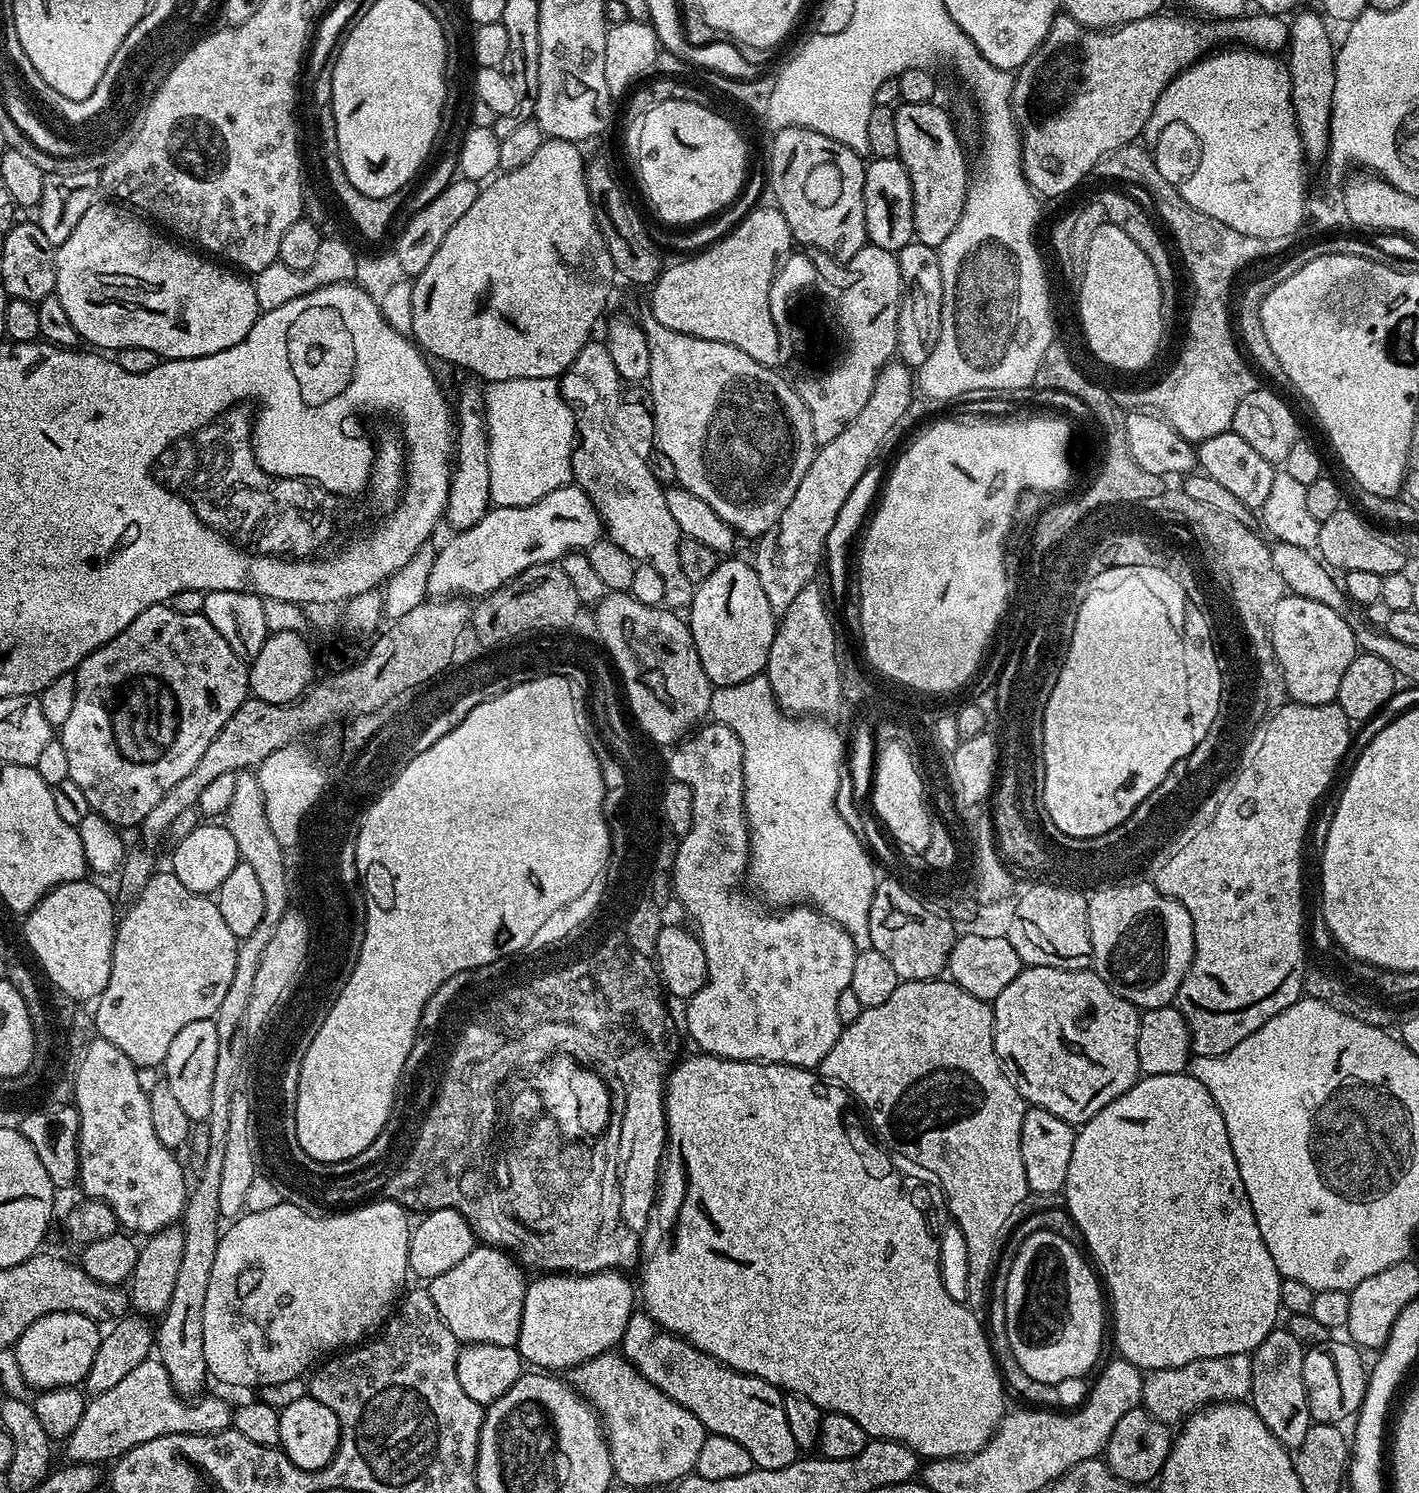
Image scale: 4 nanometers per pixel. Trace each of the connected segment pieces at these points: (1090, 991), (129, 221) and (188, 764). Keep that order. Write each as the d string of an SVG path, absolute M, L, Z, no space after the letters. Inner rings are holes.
M1028 966L1020 971L1018 978L1014 978L1014 982L1010 982L1010 986L1006 986L1006 990L1002 990L1002 994L998 994L998 998L992 1004L992 1033L994 1034L996 1053L1001 1064L1004 1065L1005 1072L1012 1077L1016 1088L1022 1094L1022 1098L1031 1107L1050 1110L1050 1114L1062 1118L1062 1122L1073 1126L1085 1124L1090 1118L1094 1118L1094 1114L1098 1114L1098 1110L1102 1110L1102 1106L1114 1102L1114 1098L1126 1094L1126 1090L1130 1090L1136 1085L1136 1081L1141 1075L1138 1066L1139 1025L1140 1012L1138 1009L1129 1000L1122 998L1117 992L1113 992L1111 986L1095 970L1071 972L1061 968L1034 968Z
M97 202L92 204L90 210L86 210L86 214L82 214L78 226L74 226L70 238L66 238L66 242L62 242L56 248L56 290L54 295L62 302L62 310L66 310L66 318L70 318L70 322L74 325L77 334L80 335L81 341L96 350L108 350L104 348L115 350L126 346L142 346L146 350L154 350L154 354L158 354L164 360L202 358L206 354L218 354L222 350L230 350L230 346L238 346L238 342L242 342L246 338L246 334L250 334L250 326L254 326L257 316L262 311L258 306L255 283L247 275L209 258L199 251L191 250L192 252L187 252L186 249L179 248L179 246L184 246L181 246L175 239L169 238L167 235L164 235L165 237L159 236L151 228L151 226L153 227L151 223L148 223L149 225L143 224L138 217L131 216L131 214L136 214L125 210L119 203L107 203Z
M167 603L155 604L142 610L142 614L138 614L138 618L134 618L134 622L130 622L130 626L126 626L126 630L122 630L122 634L118 634L110 642L106 642L101 648L88 655L74 673L76 677L74 711L59 728L58 739L66 750L66 759L70 766L68 779L80 787L82 794L86 794L89 809L97 812L102 818L106 818L121 830L135 829L139 826L146 818L146 814L150 814L150 810L154 810L154 806L158 806L158 801L165 796L166 790L170 790L170 786L182 782L182 778L186 778L186 774L190 774L190 770L194 770L194 766L198 766L198 758L202 758L206 746L210 746L210 742L214 742L218 730L222 730L222 726L226 726L230 714L234 714L234 710L238 710L238 706L242 706L245 700L249 699L248 670L249 665L238 659L234 650L230 650L226 638L222 638L222 634L218 634L218 630L214 630L214 626L210 626L206 617L202 614L178 614L178 610L168 607Z

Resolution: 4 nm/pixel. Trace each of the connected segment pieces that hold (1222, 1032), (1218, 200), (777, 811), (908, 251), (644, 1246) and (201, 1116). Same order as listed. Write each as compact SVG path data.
M1295 702L1281 703L1275 712L1271 713L1266 720L1255 727L1255 730L1247 737L1247 742L1252 745L1248 748L1248 760L1244 760L1244 772L1240 772L1240 780L1236 780L1236 788L1232 788L1232 796L1224 800L1224 808L1220 808L1220 814L1212 820L1212 828L1204 828L1164 872L1160 872L1160 884L1156 889L1163 896L1169 896L1171 900L1177 900L1190 914L1190 922L1194 926L1194 958L1188 967L1188 976L1182 978L1182 986L1178 990L1175 1003L1180 1013L1184 1015L1184 1021L1188 1027L1188 1033L1192 1039L1192 1050L1197 1056L1221 1056L1242 1038L1250 1038L1254 1030L1266 1026L1274 1014L1282 1014L1294 1002L1302 999L1304 990L1304 942L1306 946L1306 920L1304 924L1304 839L1308 836L1308 823L1312 820L1312 811L1316 803L1324 796L1324 791L1332 784L1344 755L1349 755L1354 735L1353 721L1349 720L1347 714L1340 708L1339 704L1298 704Z
M1228 47L1224 52L1209 53L1203 60L1189 64L1168 83L1155 102L1145 137L1153 142L1167 124L1186 124L1200 143L1201 160L1194 174L1179 185L1181 201L1244 234L1244 220L1248 220L1248 216L1232 216L1232 208L1240 208L1240 204L1260 204L1260 208L1268 208L1268 196L1272 196L1272 200L1296 200L1296 196L1300 196L1300 183L1306 180L1306 157L1294 118L1287 65L1255 48Z
M761 674L746 682L738 682L734 686L716 688L712 694L710 716L717 724L730 726L734 734L738 734L738 742L742 742L742 770L744 771L744 815L748 818L748 834L750 837L750 863L746 873L747 879L757 888L759 899L765 905L776 906L811 906L824 916L829 916L838 926L842 926L850 934L857 949L863 950L870 945L870 902L874 898L874 890L878 883L873 857L866 847L865 841L858 835L857 829L851 828L844 821L840 808L836 805L836 795L840 792L840 767L846 764L846 740L839 736L824 718L797 718L784 711L776 702L767 675Z
M913 239L911 244L902 246L902 250L896 253L896 261L904 283L904 295L900 297L900 309L898 310L898 343L896 343L896 350L903 363L913 370L918 370L922 366L922 362L926 362L926 358L930 358L930 350L936 342L936 335L940 332L942 266L938 262L937 249L926 246L918 239Z
M695 1055L690 1057L689 1060L681 1059L667 1073L664 1085L664 1117L668 1119L668 1143L664 1150L656 1203L652 1209L652 1215L648 1217L648 1224L644 1228L644 1234L640 1241L638 1264L638 1269L640 1268L638 1292L639 1295L640 1292L644 1295L645 1305L643 1304L643 1307L648 1315L654 1317L668 1332L673 1332L675 1336L690 1341L695 1348L710 1354L718 1362L722 1362L739 1372L762 1378L785 1393L810 1398L810 1402L814 1402L814 1406L818 1406L825 1413L837 1412L838 1414L846 1414L846 1418L854 1418L854 1422L858 1422L858 1426L862 1426L862 1430L869 1438L893 1440L899 1444L904 1444L917 1456L928 1460L945 1460L955 1456L969 1456L978 1450L982 1450L982 1446L986 1446L986 1442L994 1435L996 1427L999 1426L1006 1415L1006 1407L1004 1408L1006 1384L996 1363L996 1357L992 1355L992 1346L981 1317L979 1320L972 1313L975 1311L967 1303L955 1301L946 1292L942 1274L939 1272L940 1246L937 1237L935 1235L932 1237L932 1228L928 1225L927 1214L920 1209L919 1202L912 1197L912 1192L908 1189L912 1184L911 1178L908 1176L875 1176L864 1165L863 1159L865 1157L850 1144L847 1137L845 1121L842 1117L845 1115L844 1107L847 1106L848 1100L850 1104L850 1096L841 1084L833 1084L815 1071L807 1068L795 1068L789 1064L766 1064L759 1060L727 1060L721 1056Z
M215 1019L190 1022L190 1026L182 1026L174 1042L170 1042L170 1050L166 1050L166 1058L162 1065L163 1079L168 1081L170 1090L175 1095L176 1101L181 1104L186 1118L194 1122L207 1121L210 1114L210 1094L214 1086L214 1062L218 1062L218 1030Z

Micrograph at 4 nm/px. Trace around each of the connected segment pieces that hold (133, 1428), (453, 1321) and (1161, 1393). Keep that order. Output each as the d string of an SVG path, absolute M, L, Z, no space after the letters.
M149 1358L142 1361L138 1366L134 1366L134 1370L130 1370L130 1374L126 1374L126 1378L122 1378L122 1382L117 1382L111 1390L106 1390L102 1394L91 1397L85 1403L84 1413L82 1419L78 1421L78 1426L74 1426L74 1430L68 1435L67 1440L63 1441L62 1448L64 1448L64 1460L73 1464L94 1464L97 1466L103 1465L103 1460L107 1462L115 1461L117 1458L129 1452L134 1446L142 1446L142 1442L150 1442L150 1438L162 1438L166 1434L198 1434L199 1436L210 1436L214 1432L223 1432L232 1428L232 1414L234 1411L233 1405L228 1405L226 1401L220 1396L208 1396L204 1394L195 1402L189 1402L185 1397L179 1396L174 1390L174 1386L170 1382L170 1374L166 1374L166 1366L160 1364L159 1359Z
M475 1246L467 1254L466 1258L458 1265L453 1266L444 1274L434 1277L427 1285L427 1290L434 1298L434 1306L438 1306L438 1314L442 1318L442 1322L446 1322L446 1326L450 1326L450 1334L456 1336L457 1341L463 1342L465 1345L470 1344L493 1344L494 1346L506 1346L507 1348L515 1345L520 1327L522 1326L522 1306L524 1305L524 1290L526 1287L526 1279L524 1280L525 1269L502 1248L489 1248L487 1246Z
M1247 1352L1222 1358L1202 1358L1166 1370L1151 1370L1144 1377L1141 1405L1169 1426L1179 1425L1209 1404L1244 1402L1252 1395L1252 1357Z

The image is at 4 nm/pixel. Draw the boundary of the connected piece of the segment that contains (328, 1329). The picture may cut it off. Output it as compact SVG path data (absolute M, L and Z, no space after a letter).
M383 1198L377 1204L368 1204L365 1208L354 1209L353 1212L340 1212L337 1216L311 1216L296 1204L272 1204L269 1208L252 1211L245 1211L243 1215L229 1223L232 1224L229 1228L227 1225L223 1229L218 1242L218 1254L214 1254L214 1270L210 1270L210 1286L206 1290L206 1310L202 1314L202 1350L206 1350L208 1375L213 1381L221 1380L222 1383L233 1384L236 1388L268 1388L271 1384L288 1384L291 1380L298 1379L304 1371L307 1373L321 1358L337 1350L359 1345L365 1338L371 1337L392 1315L398 1301L405 1295L404 1283L410 1279L408 1264L410 1235L408 1217L410 1216L402 1205L392 1199Z

